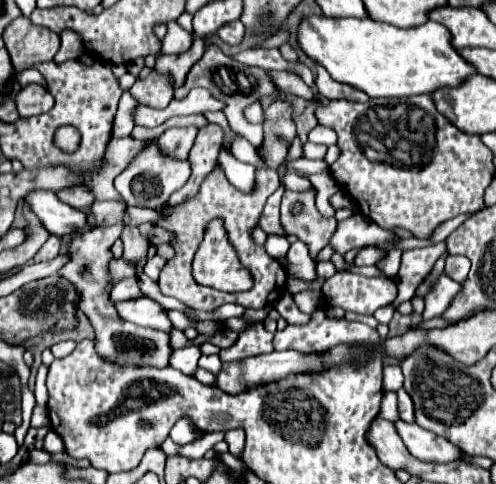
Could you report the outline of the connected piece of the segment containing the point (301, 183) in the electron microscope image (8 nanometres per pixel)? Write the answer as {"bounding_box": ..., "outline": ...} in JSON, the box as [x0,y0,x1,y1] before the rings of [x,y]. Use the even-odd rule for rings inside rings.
{"bounding_box":[282,172,312,190],"outline":[[[286,172],[284,178],[282,178],[282,184],[284,184],[286,190],[310,190],[312,188],[312,184],[310,184],[308,178],[298,176],[294,172]]]}

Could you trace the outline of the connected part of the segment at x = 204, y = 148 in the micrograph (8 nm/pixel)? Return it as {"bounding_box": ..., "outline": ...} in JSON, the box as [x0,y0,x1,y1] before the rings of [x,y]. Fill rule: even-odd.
{"bounding_box":[166,124,224,208],"outline":[[[208,124],[206,128],[202,128],[198,132],[192,152],[188,154],[192,174],[190,174],[188,182],[176,194],[170,196],[170,200],[166,202],[168,208],[182,204],[184,200],[190,200],[192,196],[196,196],[196,192],[200,190],[200,184],[204,182],[208,172],[214,170],[214,164],[218,160],[220,148],[222,148],[222,140],[224,140],[224,134],[216,124]]]}

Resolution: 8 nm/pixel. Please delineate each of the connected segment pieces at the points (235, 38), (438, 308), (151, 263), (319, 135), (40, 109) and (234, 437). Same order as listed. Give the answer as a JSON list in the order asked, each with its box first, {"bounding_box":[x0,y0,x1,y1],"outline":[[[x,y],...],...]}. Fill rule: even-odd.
[{"bounding_box":[218,20,244,44],"outline":[[[234,20],[232,24],[224,24],[224,28],[220,28],[218,36],[228,44],[240,44],[244,38],[244,24],[240,20]]]},{"bounding_box":[424,274,460,320],"outline":[[[446,274],[436,276],[434,284],[430,284],[430,290],[424,294],[424,302],[426,302],[424,320],[440,316],[450,306],[452,298],[456,296],[458,290],[460,290],[460,284],[450,280]]]},{"bounding_box":[144,256,166,280],"outline":[[[154,256],[154,258],[152,258],[152,260],[148,260],[148,264],[144,266],[144,274],[146,274],[146,276],[150,276],[152,280],[158,280],[158,274],[160,274],[160,270],[164,268],[164,264],[166,264],[166,260],[164,260],[164,258]]]},{"bounding_box":[308,124,336,146],"outline":[[[318,124],[316,128],[310,130],[308,140],[314,142],[314,144],[326,144],[326,146],[330,146],[330,144],[336,144],[336,132],[332,128],[328,128],[328,126]]]},{"bounding_box":[14,83,55,116],"outline":[[[30,83],[26,88],[22,88],[14,100],[16,100],[20,116],[44,114],[55,103],[54,97],[50,92],[45,87],[36,83]]]},{"bounding_box":[224,430,244,456],"outline":[[[228,430],[224,440],[228,442],[228,448],[230,448],[230,454],[234,456],[240,456],[242,448],[244,448],[244,430]]]}]

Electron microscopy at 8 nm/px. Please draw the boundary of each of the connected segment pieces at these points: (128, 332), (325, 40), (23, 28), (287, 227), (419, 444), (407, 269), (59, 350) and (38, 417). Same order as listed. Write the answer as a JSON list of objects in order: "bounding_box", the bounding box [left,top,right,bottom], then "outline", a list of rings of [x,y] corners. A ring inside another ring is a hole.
[{"bounding_box":[60,222,170,368],"outline":[[[122,222],[114,226],[96,226],[98,230],[88,230],[82,236],[74,238],[70,242],[70,262],[60,270],[60,276],[72,282],[80,294],[80,310],[88,316],[92,328],[94,328],[94,342],[96,342],[96,352],[102,360],[108,360],[110,364],[116,366],[154,366],[154,368],[166,368],[170,366],[170,336],[166,332],[154,330],[154,328],[140,328],[132,322],[120,320],[116,308],[110,304],[108,294],[110,294],[110,278],[108,278],[108,262],[112,258],[112,244],[120,236]]]},{"bounding_box":[298,16,478,98],"outline":[[[310,16],[298,28],[298,42],[306,56],[322,64],[338,82],[360,88],[370,98],[406,98],[416,94],[434,94],[440,88],[456,88],[472,74],[478,74],[468,60],[464,60],[452,46],[452,34],[436,22],[426,22],[416,28],[398,28],[376,20],[358,18],[326,18]]]},{"bounding_box":[4,16,60,74],"outline":[[[20,16],[8,24],[4,30],[4,42],[18,74],[38,62],[52,60],[60,48],[56,32],[48,32],[48,28],[32,24],[26,16]]]},{"bounding_box":[280,190,336,258],"outline":[[[316,190],[312,192],[284,192],[282,206],[280,206],[280,224],[286,234],[294,234],[302,242],[308,244],[310,256],[314,258],[318,250],[322,250],[332,232],[336,230],[336,218],[322,218],[314,204]],[[294,202],[304,202],[304,210],[298,216],[290,214]]]},{"bounding_box":[396,420,462,462],"outline":[[[402,420],[396,422],[396,430],[404,440],[406,448],[412,456],[424,462],[452,462],[462,456],[462,452],[448,440],[434,436],[432,432],[420,428],[418,424],[406,424]]]},{"bounding_box":[394,240,446,308],"outline":[[[446,240],[424,248],[404,250],[402,264],[398,270],[398,282],[396,282],[398,298],[394,300],[394,308],[398,308],[400,302],[410,300],[414,296],[416,288],[420,286],[424,276],[434,268],[436,260],[444,254],[444,250],[446,250]]]},{"bounding_box":[50,340,76,358],"outline":[[[66,340],[66,342],[58,342],[58,344],[54,344],[50,350],[52,350],[54,358],[62,358],[62,356],[70,354],[74,348],[76,348],[76,344],[74,344],[72,340]]]},{"bounding_box":[30,405,50,428],"outline":[[[36,405],[32,413],[30,426],[35,428],[50,426],[47,408]]]}]

